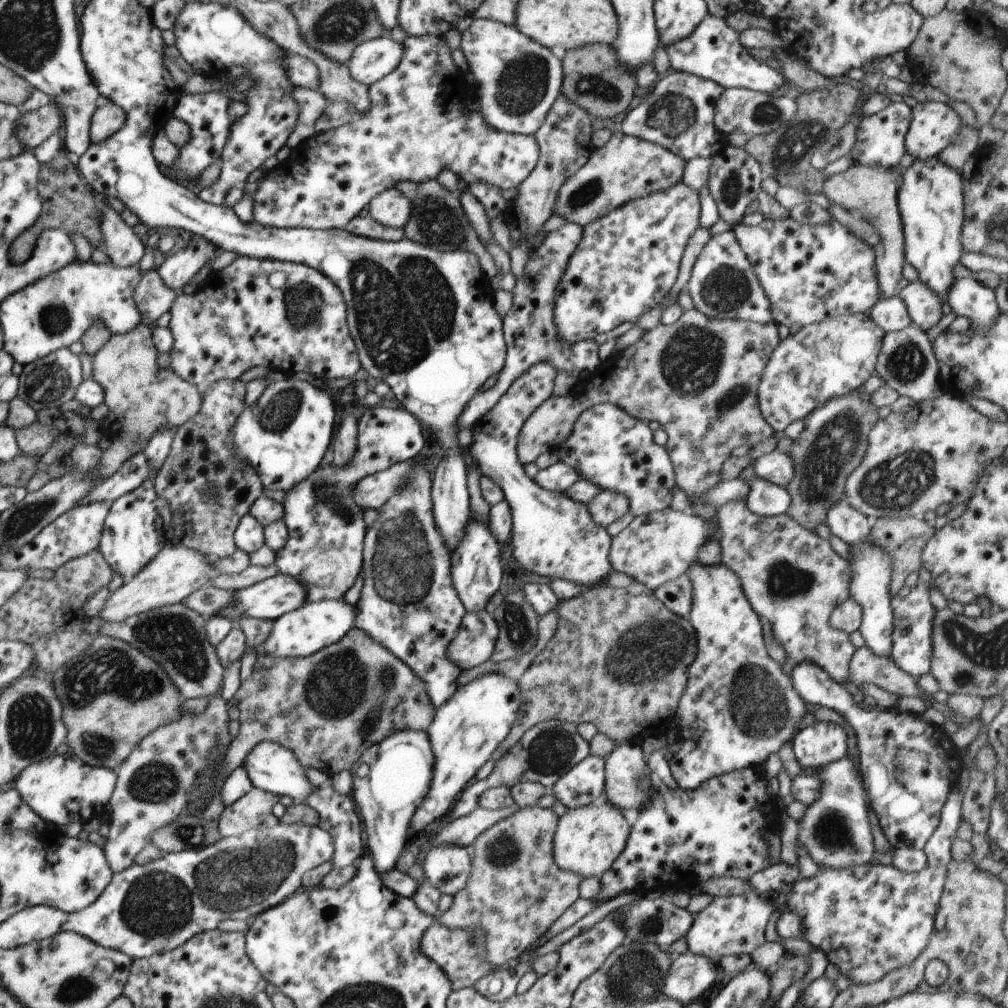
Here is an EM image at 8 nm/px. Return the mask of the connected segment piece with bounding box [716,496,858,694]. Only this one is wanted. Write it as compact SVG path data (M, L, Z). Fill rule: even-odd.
M744 499L730 501L717 510L717 522L721 540L722 560L720 563L730 567L741 580L745 595L752 608L762 621L768 621L777 643L785 648L796 662L812 661L821 666L836 682L846 686L850 694L856 692L857 684L849 683L849 664L855 646L849 634L830 626L832 611L848 597L850 584L850 565L836 553L826 539L821 539L814 530L802 526L786 513L767 517L756 514Z

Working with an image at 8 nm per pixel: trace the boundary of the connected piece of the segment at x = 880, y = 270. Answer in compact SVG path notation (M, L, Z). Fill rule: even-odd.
M865 164L853 165L844 172L827 178L823 192L831 202L840 204L849 212L867 220L878 232L879 242L873 248L877 279L881 298L888 298L898 294L896 285L903 278L902 266L905 263L905 236L903 222L897 205L897 192L902 182L900 167L883 167Z

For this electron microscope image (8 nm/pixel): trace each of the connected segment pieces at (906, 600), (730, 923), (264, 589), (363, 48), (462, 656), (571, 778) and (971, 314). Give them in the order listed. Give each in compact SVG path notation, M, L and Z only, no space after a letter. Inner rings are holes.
M918 581L907 596L892 604L894 628L890 656L904 672L911 674L914 679L918 679L931 669L933 620L937 609L930 602L930 586L931 583Z
M754 891L738 896L714 897L706 909L694 914L695 921L686 935L689 950L713 959L721 959L726 955L751 955L766 942L764 931L772 913L788 911L785 904L779 909L774 905L774 901L760 898Z
M278 573L276 576L236 592L235 602L222 613L218 614L228 617L233 626L237 626L239 620L244 615L257 619L275 621L279 616L300 608L302 605L306 604L305 601L307 600L307 588L296 577L282 573Z
M390 35L360 43L348 62L350 74L366 86L378 82L400 64L403 45Z
M486 610L466 613L454 640L449 644L449 659L462 670L468 670L492 657L499 630Z
M586 755L549 789L566 808L585 807L605 790L605 759Z
M974 276L956 279L947 290L946 310L952 310L958 316L967 316L972 324L972 329L987 329L994 324L1001 312L995 297L995 291L988 288L984 283L977 281Z

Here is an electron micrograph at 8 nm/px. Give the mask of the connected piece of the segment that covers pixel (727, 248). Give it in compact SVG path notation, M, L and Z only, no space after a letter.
M732 230L711 236L694 263L687 284L695 308L706 316L715 319L738 318L762 324L774 321L769 298Z

